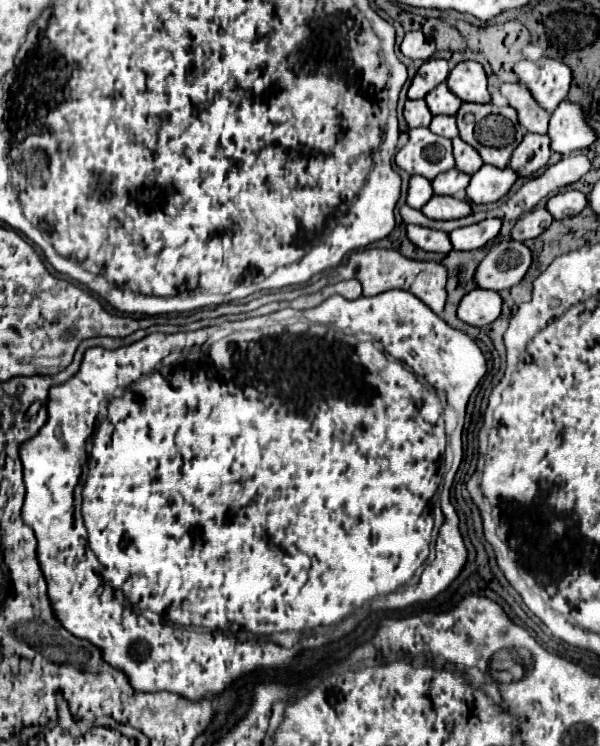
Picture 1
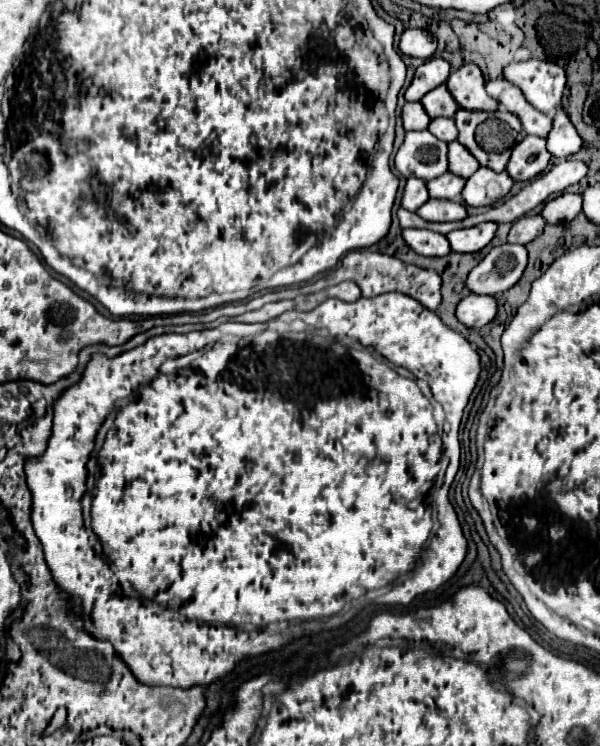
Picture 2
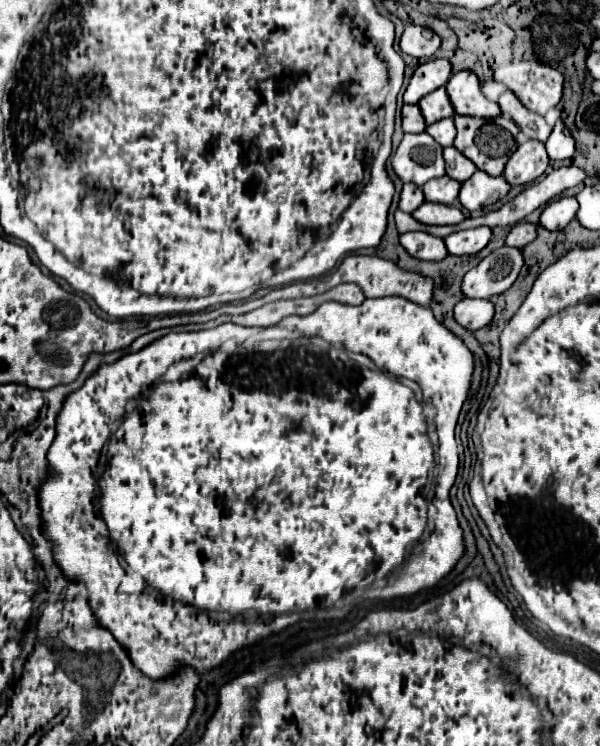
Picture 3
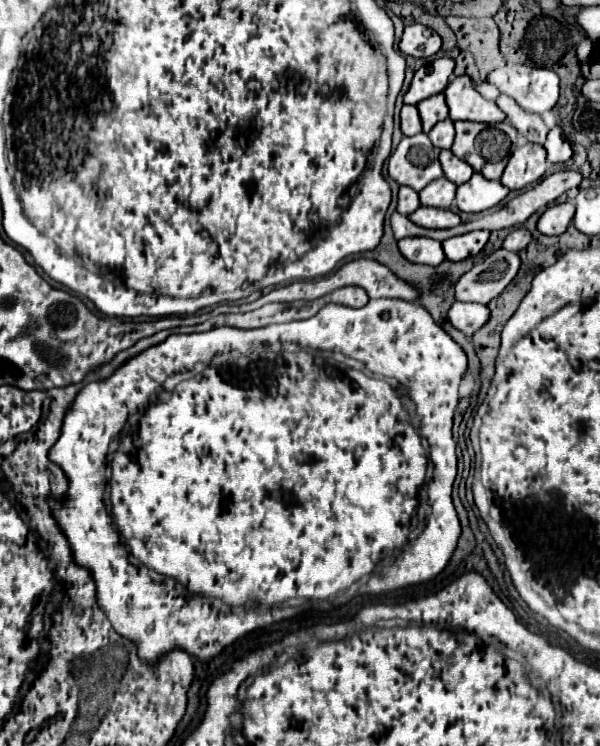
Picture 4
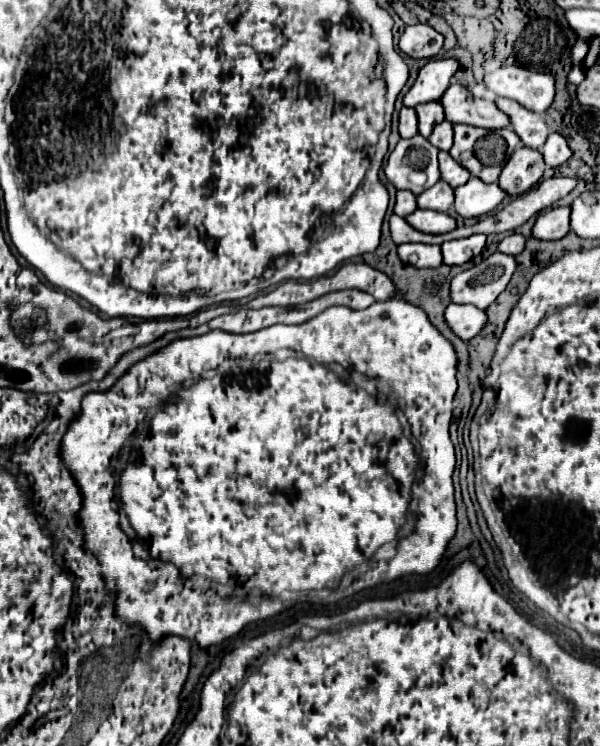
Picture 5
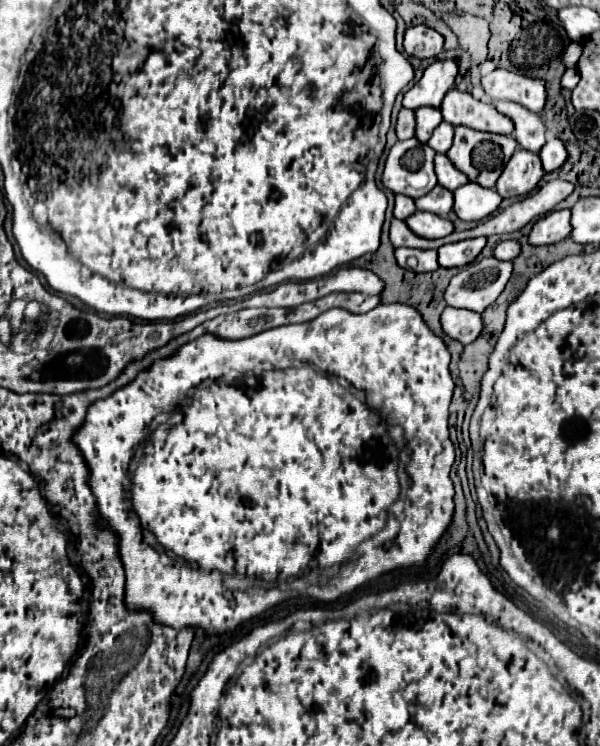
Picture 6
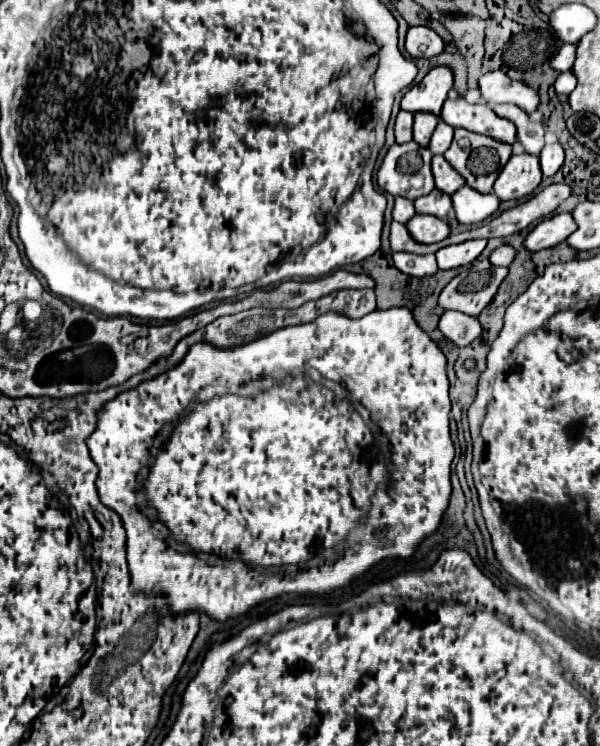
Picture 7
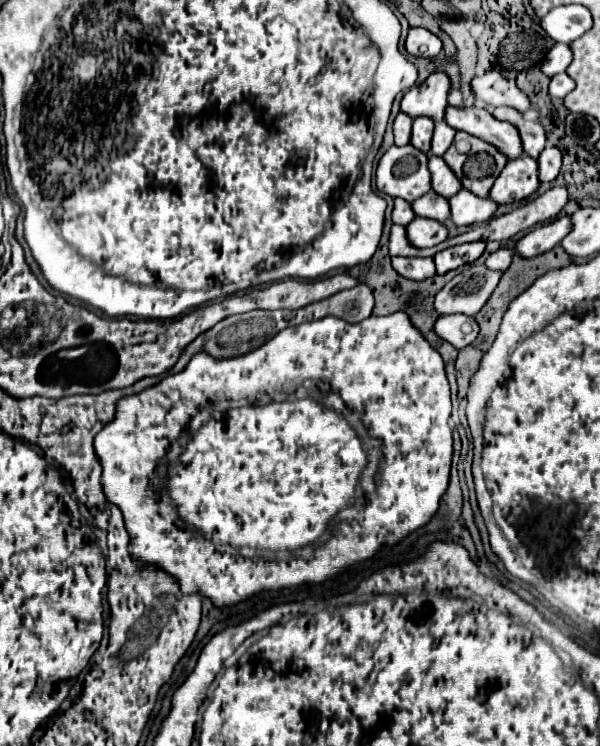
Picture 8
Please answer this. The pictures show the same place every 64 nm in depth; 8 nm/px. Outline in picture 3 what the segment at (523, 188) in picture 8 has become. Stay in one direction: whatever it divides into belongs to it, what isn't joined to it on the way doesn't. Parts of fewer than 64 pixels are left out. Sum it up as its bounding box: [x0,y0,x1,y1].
[504,140,548,186]

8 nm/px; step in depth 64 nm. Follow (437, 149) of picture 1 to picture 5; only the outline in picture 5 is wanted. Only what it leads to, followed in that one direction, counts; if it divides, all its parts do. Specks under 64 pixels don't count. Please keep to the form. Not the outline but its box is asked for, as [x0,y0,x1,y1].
[384,134,440,194]

